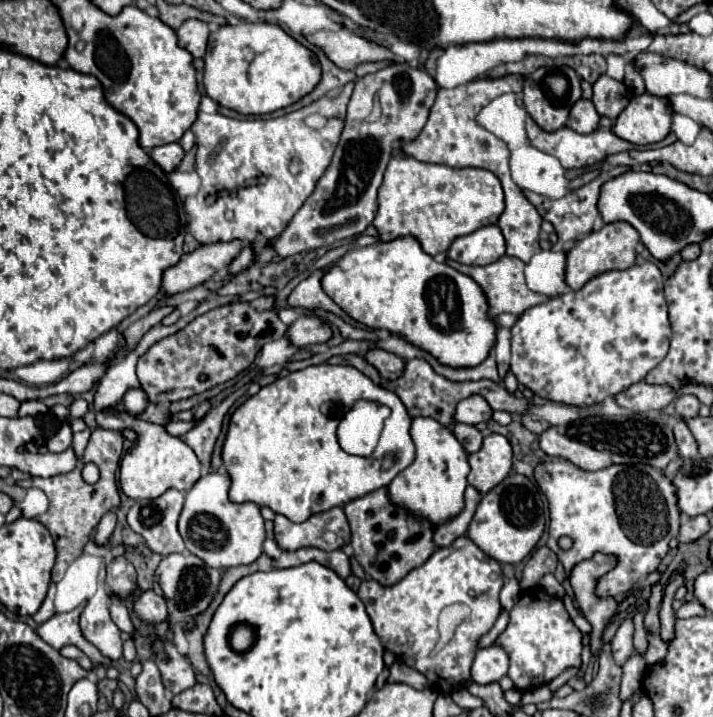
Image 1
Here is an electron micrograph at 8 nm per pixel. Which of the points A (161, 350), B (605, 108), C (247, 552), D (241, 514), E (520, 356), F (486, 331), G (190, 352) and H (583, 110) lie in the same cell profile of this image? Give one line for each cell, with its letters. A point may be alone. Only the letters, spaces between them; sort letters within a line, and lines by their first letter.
A G
B
C D
E
F
H

